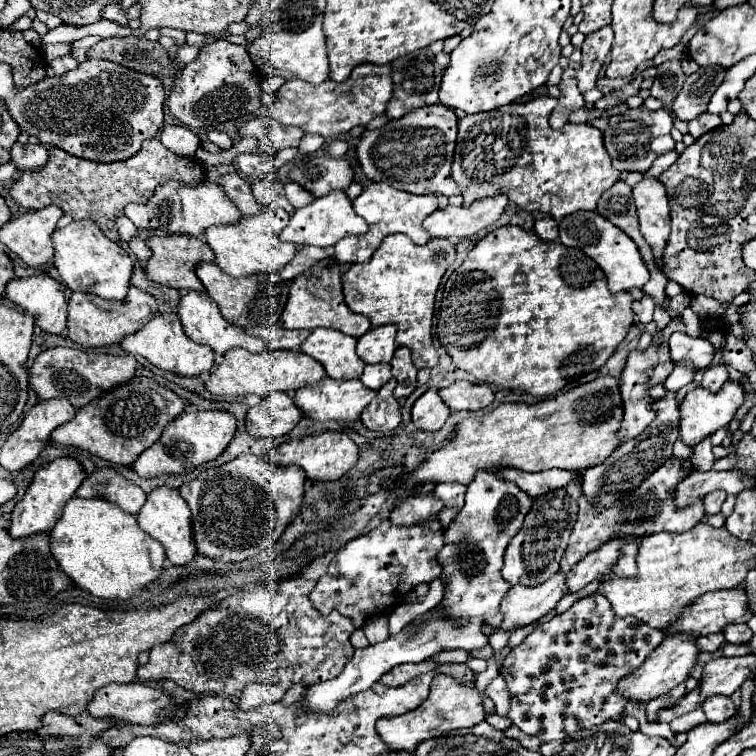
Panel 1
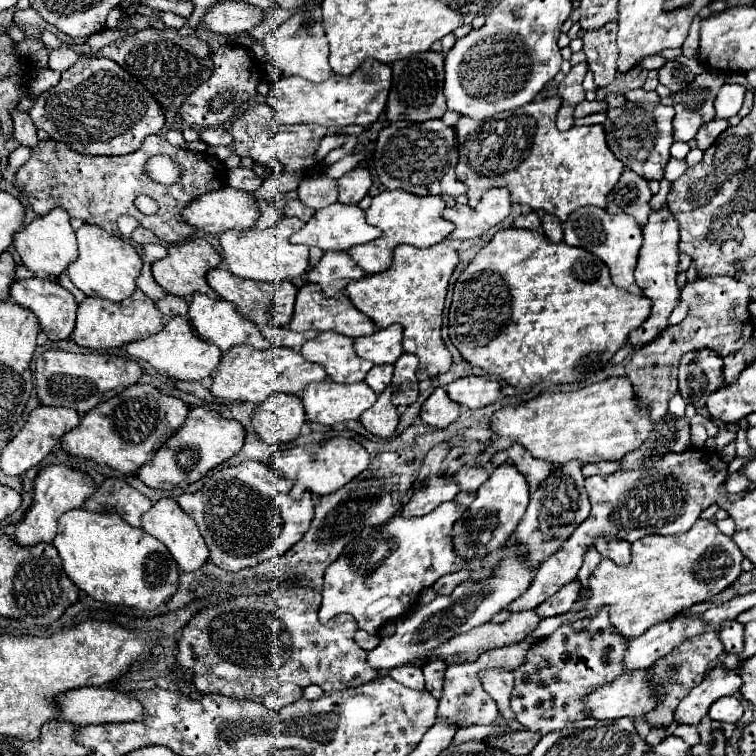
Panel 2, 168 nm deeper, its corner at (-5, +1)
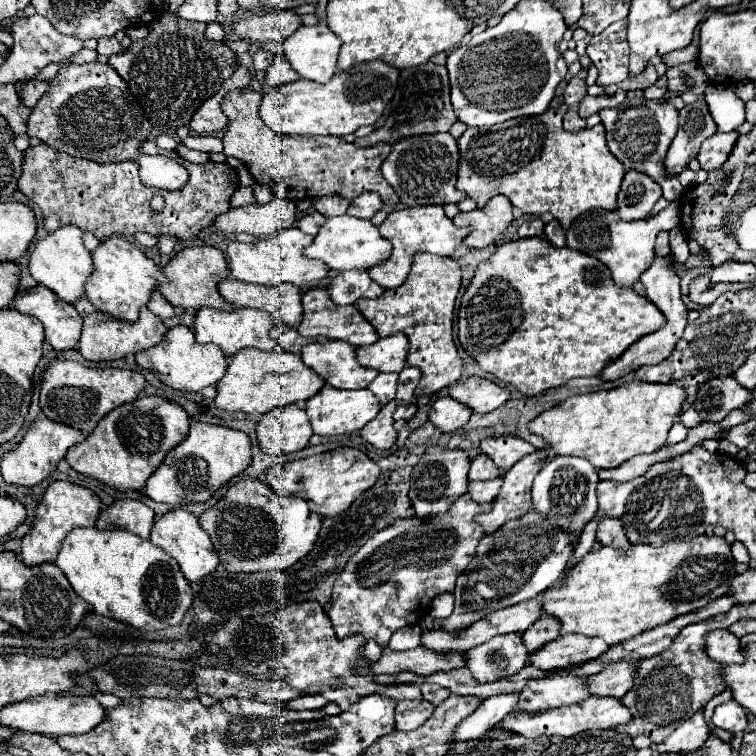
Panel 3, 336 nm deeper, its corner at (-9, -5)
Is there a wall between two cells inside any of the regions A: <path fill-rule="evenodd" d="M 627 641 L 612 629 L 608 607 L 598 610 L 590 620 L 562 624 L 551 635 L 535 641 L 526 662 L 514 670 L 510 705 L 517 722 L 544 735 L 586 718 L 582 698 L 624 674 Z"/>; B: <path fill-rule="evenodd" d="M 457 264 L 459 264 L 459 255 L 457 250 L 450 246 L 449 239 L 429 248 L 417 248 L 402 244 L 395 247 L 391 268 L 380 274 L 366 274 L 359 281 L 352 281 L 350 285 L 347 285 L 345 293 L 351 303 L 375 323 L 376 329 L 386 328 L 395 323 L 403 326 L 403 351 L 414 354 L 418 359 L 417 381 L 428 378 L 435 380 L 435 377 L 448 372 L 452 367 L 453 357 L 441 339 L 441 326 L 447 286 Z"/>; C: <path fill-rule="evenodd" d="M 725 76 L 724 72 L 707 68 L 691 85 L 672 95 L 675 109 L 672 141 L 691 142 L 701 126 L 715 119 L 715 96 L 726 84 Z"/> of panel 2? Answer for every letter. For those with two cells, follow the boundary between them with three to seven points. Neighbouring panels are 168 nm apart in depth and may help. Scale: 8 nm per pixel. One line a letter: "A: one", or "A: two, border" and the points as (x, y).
A: one
B: one
C: one

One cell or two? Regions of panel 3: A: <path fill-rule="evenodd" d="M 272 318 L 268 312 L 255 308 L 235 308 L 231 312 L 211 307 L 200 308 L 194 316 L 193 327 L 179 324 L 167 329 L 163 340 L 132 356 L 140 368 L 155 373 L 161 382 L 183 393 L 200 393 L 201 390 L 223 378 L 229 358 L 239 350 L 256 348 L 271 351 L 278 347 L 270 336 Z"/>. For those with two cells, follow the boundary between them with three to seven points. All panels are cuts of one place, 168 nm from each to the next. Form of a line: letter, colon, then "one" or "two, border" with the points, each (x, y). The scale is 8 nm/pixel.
A: two, border (193, 327), (194, 337), (200, 343), (214, 343), (229, 357)

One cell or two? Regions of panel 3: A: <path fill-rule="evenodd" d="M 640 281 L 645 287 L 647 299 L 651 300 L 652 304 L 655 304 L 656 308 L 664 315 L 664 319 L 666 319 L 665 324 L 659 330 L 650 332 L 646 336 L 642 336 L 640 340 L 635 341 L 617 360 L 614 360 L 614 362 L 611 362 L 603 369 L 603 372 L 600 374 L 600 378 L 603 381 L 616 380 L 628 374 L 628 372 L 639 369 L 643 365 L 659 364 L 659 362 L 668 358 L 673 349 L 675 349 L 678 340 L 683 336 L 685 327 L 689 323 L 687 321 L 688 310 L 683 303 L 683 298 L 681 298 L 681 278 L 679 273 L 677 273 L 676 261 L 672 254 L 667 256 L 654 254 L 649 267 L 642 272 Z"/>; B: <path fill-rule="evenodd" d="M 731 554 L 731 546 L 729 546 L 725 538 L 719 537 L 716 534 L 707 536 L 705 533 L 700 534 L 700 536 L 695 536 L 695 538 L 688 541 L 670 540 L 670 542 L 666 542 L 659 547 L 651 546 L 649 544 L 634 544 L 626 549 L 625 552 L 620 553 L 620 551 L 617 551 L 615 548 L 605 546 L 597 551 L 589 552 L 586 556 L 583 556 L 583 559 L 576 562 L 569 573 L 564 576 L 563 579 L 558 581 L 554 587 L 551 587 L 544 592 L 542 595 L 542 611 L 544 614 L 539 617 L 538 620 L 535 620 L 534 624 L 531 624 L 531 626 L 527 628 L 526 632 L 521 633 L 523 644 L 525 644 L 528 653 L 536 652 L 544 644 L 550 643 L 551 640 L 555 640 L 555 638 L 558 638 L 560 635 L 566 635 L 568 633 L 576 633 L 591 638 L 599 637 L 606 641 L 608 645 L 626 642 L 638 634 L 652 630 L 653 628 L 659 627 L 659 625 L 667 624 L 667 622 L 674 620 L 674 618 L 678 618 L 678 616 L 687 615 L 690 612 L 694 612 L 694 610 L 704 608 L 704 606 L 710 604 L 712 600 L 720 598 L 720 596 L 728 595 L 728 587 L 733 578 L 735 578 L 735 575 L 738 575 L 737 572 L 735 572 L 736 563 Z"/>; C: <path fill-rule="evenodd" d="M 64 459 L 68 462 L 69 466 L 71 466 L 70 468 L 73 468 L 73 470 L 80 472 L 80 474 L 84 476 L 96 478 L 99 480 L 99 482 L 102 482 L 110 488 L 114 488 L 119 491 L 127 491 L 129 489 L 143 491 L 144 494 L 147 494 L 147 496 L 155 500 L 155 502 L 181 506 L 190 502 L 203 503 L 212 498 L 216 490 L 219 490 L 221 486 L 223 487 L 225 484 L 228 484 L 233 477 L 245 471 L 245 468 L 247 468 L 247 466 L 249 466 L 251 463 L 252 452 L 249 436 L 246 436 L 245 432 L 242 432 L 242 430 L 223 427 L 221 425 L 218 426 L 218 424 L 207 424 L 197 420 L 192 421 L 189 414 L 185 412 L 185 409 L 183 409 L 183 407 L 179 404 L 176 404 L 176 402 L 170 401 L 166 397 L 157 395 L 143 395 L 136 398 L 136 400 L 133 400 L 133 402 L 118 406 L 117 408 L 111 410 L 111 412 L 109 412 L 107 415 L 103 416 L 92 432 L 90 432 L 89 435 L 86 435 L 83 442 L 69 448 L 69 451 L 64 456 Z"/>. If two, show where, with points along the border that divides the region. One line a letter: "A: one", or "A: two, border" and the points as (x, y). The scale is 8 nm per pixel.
A: one
B: two, border (544, 613), (553, 615), (559, 621), (560, 634)
C: two, border (192, 421), (189, 424), (187, 435), (164, 456), (162, 462), (146, 479), (143, 490)

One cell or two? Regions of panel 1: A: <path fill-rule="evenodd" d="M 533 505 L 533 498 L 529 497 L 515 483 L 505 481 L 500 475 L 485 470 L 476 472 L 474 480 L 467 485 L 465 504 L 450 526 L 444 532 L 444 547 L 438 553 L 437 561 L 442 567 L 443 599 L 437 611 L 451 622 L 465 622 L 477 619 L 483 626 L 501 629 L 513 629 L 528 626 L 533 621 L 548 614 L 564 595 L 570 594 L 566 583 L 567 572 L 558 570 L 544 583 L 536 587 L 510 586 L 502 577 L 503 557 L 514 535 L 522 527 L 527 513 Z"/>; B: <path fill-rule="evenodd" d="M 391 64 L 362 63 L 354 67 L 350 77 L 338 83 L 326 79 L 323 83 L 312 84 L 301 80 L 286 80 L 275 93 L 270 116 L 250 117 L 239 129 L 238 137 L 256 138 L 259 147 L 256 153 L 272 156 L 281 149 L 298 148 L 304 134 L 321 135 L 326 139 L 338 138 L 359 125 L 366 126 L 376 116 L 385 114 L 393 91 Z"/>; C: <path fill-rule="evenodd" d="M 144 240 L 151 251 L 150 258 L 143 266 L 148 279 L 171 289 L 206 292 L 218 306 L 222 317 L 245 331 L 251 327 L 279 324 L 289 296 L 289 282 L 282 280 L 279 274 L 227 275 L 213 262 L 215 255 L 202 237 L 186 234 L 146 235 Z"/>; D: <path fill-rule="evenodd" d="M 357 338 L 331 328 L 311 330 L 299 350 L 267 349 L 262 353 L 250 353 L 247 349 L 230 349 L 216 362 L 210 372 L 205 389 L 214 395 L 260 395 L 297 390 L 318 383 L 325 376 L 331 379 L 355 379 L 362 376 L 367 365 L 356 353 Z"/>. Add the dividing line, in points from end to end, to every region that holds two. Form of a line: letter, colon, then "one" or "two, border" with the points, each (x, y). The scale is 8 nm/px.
A: two, border (511, 586), (500, 602), (502, 613), (500, 627)
B: two, border (272, 118), (275, 118), (282, 124), (299, 126), (305, 132)
C: two, border (212, 261), (202, 260), (194, 268), (195, 275), (205, 291)
D: two, border (298, 350), (315, 358), (323, 367), (326, 375)

